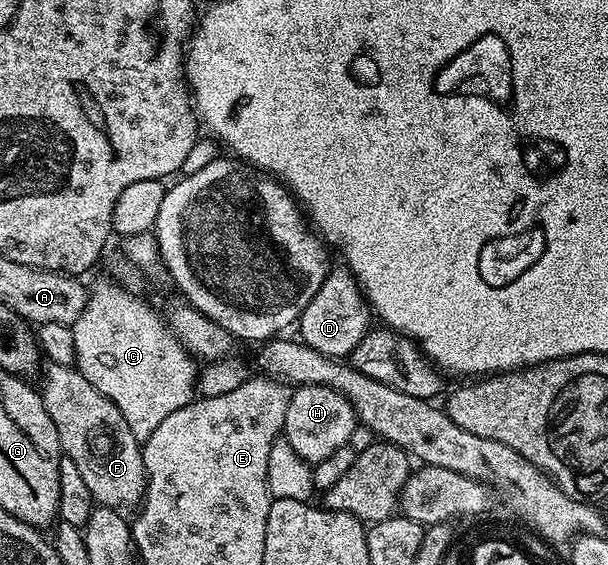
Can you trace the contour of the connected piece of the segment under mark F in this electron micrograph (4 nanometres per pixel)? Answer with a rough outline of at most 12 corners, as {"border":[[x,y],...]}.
{"border":[[75,366],[42,371],[59,449],[101,506],[147,493],[141,443]]}

